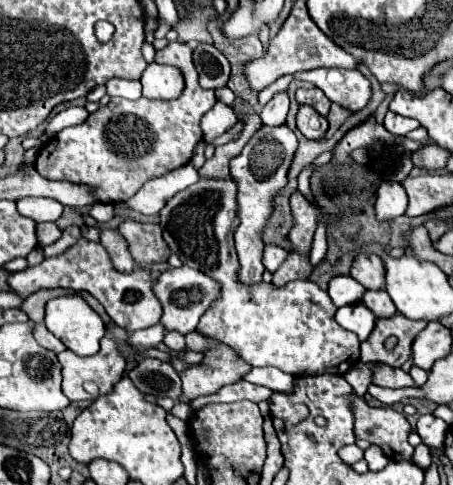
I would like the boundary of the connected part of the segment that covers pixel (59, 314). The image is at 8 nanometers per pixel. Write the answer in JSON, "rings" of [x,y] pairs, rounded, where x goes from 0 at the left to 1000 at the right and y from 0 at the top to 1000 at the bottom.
{"rings":[[[128,612],[102,625],[97,670],[168,732],[208,732],[221,720],[221,699],[234,691],[230,662],[181,612]]]}

